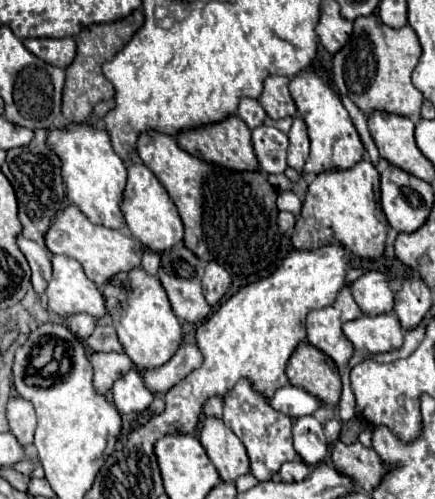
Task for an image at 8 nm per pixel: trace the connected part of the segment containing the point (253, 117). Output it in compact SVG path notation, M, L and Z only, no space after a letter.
M243 97L243 99L239 101L239 111L237 111L237 115L247 123L249 129L255 129L255 127L263 125L265 119L267 119L267 113L265 113L263 107L259 105L259 101L257 101L257 99L249 99L249 97Z

